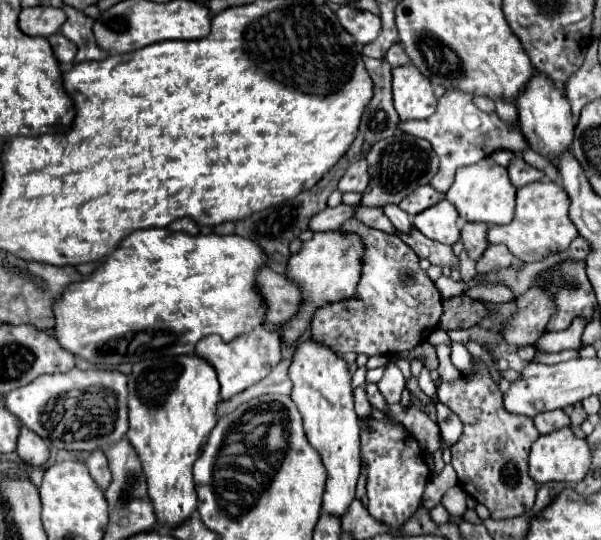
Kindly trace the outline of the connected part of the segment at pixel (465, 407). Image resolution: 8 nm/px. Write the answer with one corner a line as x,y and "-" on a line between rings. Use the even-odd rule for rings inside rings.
472,356
474,370
456,382
440,382
438,400
462,420
462,436
450,448
458,486
476,502
490,510
490,518
514,518
534,506
538,484
528,474
528,452
540,436
532,418
504,410
502,392
492,380
488,366

